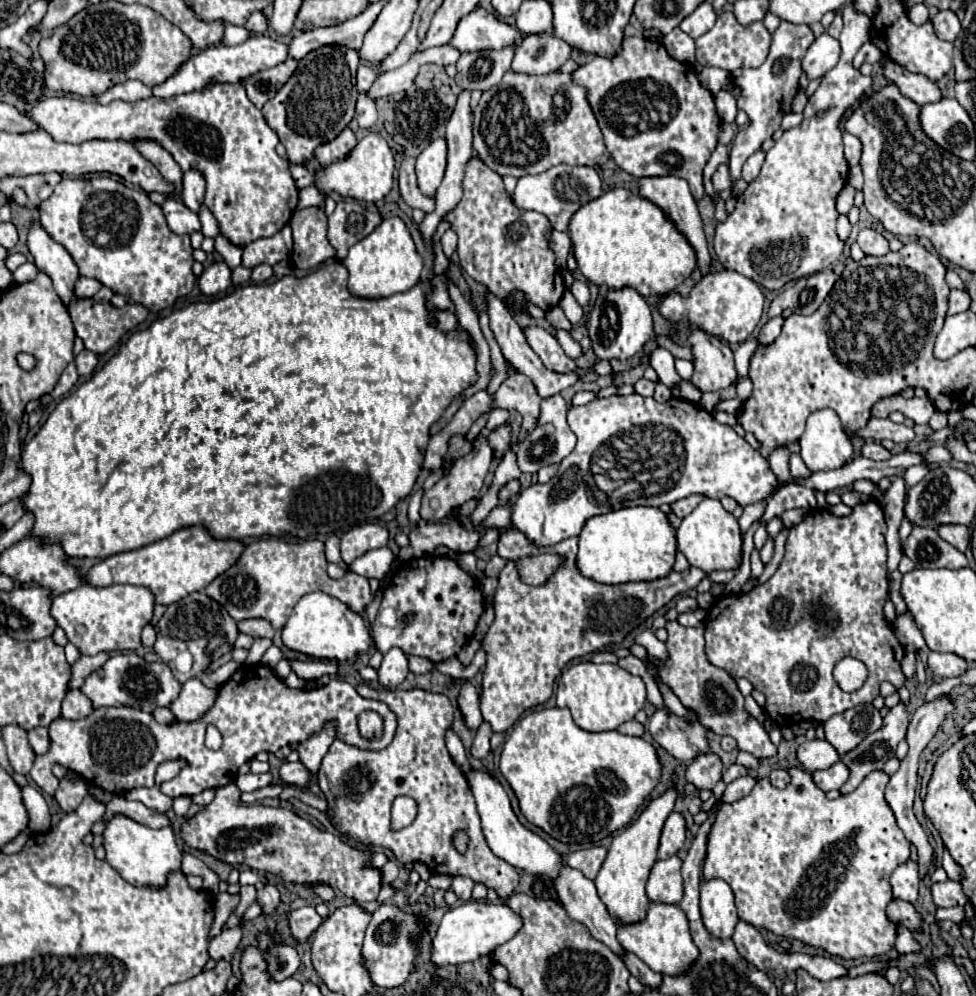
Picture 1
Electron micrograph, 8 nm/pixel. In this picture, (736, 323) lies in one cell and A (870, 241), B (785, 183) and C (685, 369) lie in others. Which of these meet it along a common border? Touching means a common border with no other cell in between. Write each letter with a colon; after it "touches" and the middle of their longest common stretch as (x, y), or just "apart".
A: apart
B: touches (744, 275)
C: apart

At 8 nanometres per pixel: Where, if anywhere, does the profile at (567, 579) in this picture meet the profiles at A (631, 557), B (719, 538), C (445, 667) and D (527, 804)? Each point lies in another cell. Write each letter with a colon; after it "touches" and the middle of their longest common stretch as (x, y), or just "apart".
A: touches (610, 583)
B: touches (700, 569)
C: touches (485, 657)
D: touches (517, 719)

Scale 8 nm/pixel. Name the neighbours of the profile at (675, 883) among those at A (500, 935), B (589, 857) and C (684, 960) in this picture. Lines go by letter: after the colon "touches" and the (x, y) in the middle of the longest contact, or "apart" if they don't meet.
A: apart
B: apart
C: touches (663, 902)

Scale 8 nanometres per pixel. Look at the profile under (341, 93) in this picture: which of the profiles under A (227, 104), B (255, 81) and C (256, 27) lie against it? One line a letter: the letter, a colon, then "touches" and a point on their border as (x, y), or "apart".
A: touches (270, 125)
B: touches (282, 86)
C: apart

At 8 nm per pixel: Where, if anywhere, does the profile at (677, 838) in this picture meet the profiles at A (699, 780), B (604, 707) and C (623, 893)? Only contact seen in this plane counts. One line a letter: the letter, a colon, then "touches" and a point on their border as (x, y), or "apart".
A: apart
B: apart
C: touches (661, 833)

